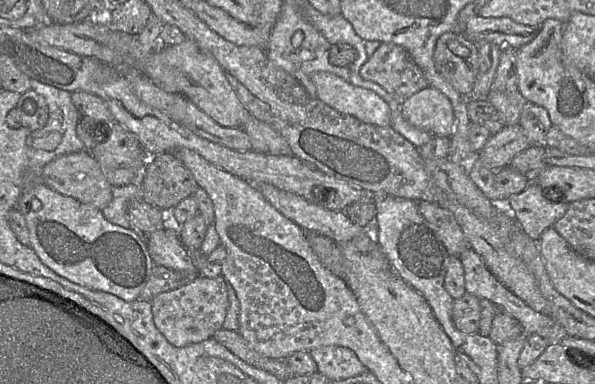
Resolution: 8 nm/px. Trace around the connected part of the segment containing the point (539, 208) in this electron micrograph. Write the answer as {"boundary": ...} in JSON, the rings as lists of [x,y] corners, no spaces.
{"boundary":[[[535,181],[529,183],[522,192],[512,195],[506,202],[507,210],[535,241],[565,215],[568,207],[567,202],[554,202],[546,198]]]}

